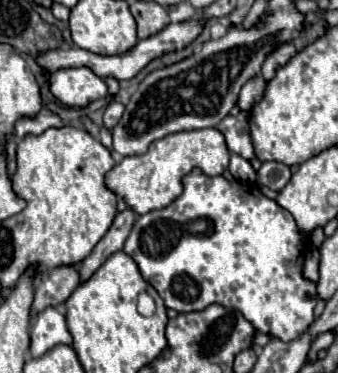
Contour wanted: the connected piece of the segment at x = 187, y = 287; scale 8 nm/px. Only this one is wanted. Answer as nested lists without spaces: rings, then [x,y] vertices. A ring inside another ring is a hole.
[[[194,169],[194,173],[188,173],[182,177],[182,187],[184,191],[164,209],[158,209],[158,211],[150,211],[150,213],[144,213],[136,219],[126,243],[124,243],[124,251],[138,263],[140,267],[140,273],[142,277],[160,293],[160,297],[164,299],[166,307],[168,309],[174,309],[178,313],[188,313],[188,311],[202,311],[206,309],[208,305],[222,305],[222,307],[228,307],[228,309],[236,309],[240,311],[246,321],[252,323],[252,327],[258,331],[258,333],[264,333],[268,335],[270,339],[282,339],[282,341],[294,341],[298,339],[302,333],[306,333],[306,329],[312,325],[314,321],[314,307],[318,303],[318,293],[316,293],[316,283],[306,279],[302,275],[302,267],[304,267],[304,253],[308,249],[308,237],[304,237],[294,221],[294,217],[290,215],[290,211],[282,209],[274,199],[268,199],[260,187],[256,183],[240,183],[232,177],[224,177],[224,175],[216,175],[216,177],[208,177],[204,175],[202,171]]]

